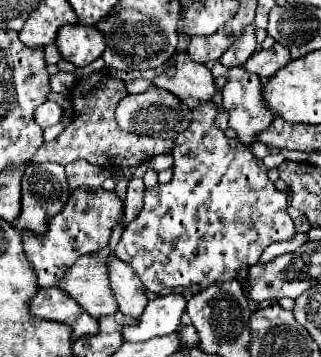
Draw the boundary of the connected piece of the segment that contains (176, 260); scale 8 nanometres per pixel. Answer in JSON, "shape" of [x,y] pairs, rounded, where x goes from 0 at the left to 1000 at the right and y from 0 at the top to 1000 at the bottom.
{"shape":[[[629,291],[629,297],[598,308],[598,347],[592,347],[592,359],[573,364],[567,375],[555,375],[555,387],[542,398],[542,420],[536,420],[536,437],[542,437],[542,465],[536,465],[542,499],[523,515],[486,515],[474,532],[455,532],[449,577],[442,577],[436,599],[424,605],[417,622],[405,622],[393,633],[368,689],[355,700],[355,711],[380,734],[399,734],[417,751],[417,762],[442,784],[449,807],[480,818],[480,824],[498,824],[511,807],[548,807],[548,801],[567,801],[592,824],[617,824],[617,812],[642,812],[642,801],[654,801],[654,790],[710,790],[717,779],[741,779],[741,762],[754,751],[773,751],[773,745],[785,745],[785,739],[798,739],[810,728],[816,695],[835,695],[860,672],[910,672],[922,661],[916,622],[910,622],[910,611],[891,594],[891,538],[860,532],[854,510],[835,499],[835,471],[822,465],[822,454],[810,443],[798,443],[779,420],[766,420],[766,409],[754,409],[754,398],[704,387],[685,359],[660,353],[660,336],[673,331],[673,319],[679,319],[679,303],[667,291]]]}

